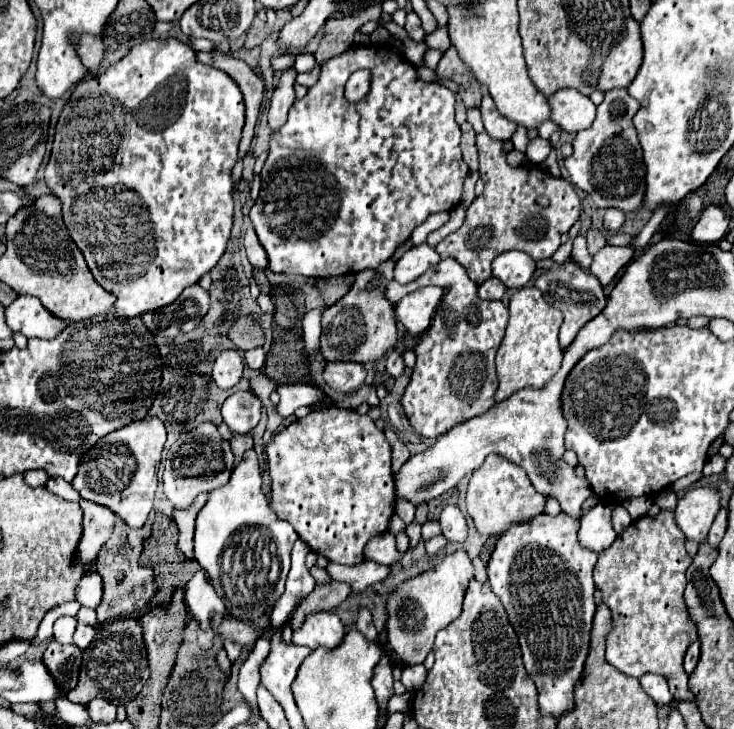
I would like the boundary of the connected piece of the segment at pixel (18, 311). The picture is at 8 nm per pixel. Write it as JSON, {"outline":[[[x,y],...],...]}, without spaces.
{"outline":[[[17,296],[17,300],[5,308],[5,318],[13,334],[27,338],[53,338],[67,326],[65,320],[53,318],[35,296]]]}

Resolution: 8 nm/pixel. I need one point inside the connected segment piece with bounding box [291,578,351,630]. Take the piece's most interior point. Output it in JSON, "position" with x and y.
{"position":[327,596]}

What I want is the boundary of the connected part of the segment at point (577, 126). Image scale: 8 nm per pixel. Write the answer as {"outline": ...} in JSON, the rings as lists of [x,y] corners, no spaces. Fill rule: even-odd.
{"outline":[[[573,88],[559,90],[547,98],[551,108],[551,122],[565,132],[579,132],[593,124],[597,106]]]}

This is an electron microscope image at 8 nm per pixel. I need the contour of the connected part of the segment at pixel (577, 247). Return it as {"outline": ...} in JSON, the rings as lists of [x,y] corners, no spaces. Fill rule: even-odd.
{"outline":[[[577,236],[573,240],[573,254],[571,254],[573,262],[577,262],[581,268],[589,268],[591,266],[591,254],[587,252],[587,244],[585,244],[585,236]]]}

